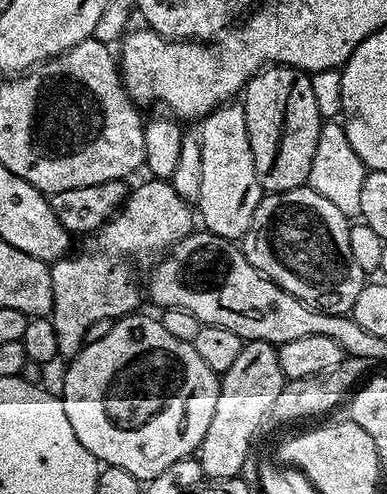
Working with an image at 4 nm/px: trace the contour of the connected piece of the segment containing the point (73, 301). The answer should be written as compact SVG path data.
M147 179L137 189L133 188L124 203L120 212L112 217L101 229L87 238L88 249L81 253L73 252L71 255L61 257L58 261L51 262L52 286L54 287L54 303L50 320L54 327L54 335L58 335L58 351L60 357L71 359L80 354L86 342L84 336L92 324L98 323L98 319L111 317L119 319L125 315L132 315L137 312L142 301L142 285L136 282L136 273L132 270L132 264L136 257L148 257L151 253L163 255L172 246L179 243L183 237L193 232L192 217L194 221L194 209L189 202L174 191L174 187L164 179Z

